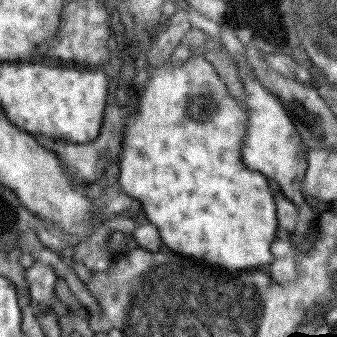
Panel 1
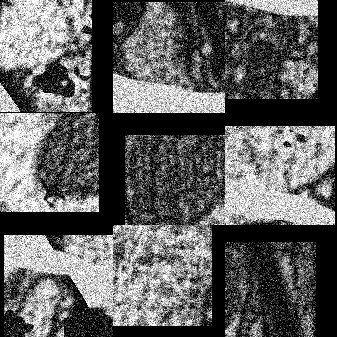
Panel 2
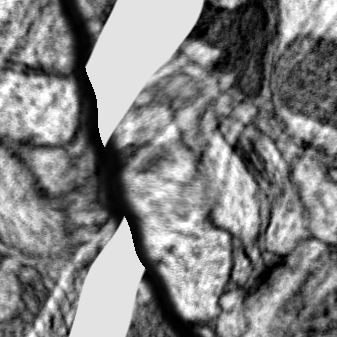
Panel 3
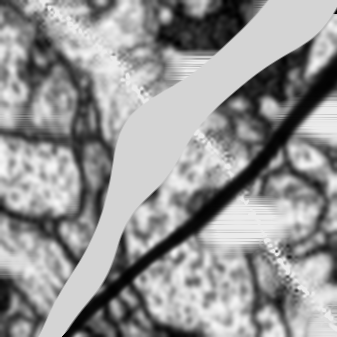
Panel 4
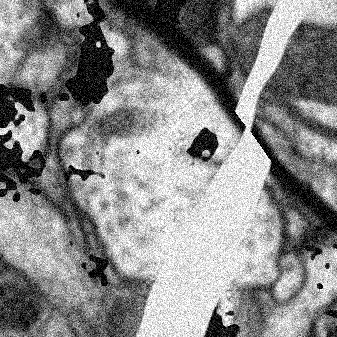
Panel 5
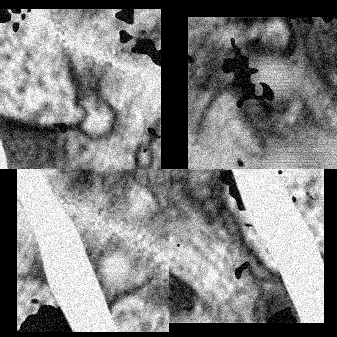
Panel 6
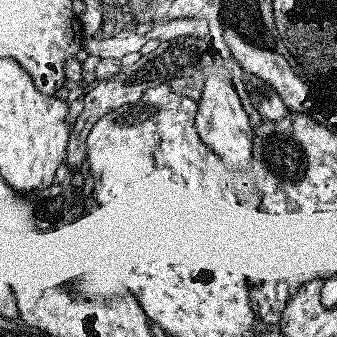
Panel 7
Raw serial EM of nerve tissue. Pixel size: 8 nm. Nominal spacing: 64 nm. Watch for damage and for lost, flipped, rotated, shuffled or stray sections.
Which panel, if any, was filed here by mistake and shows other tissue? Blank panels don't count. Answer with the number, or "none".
2

